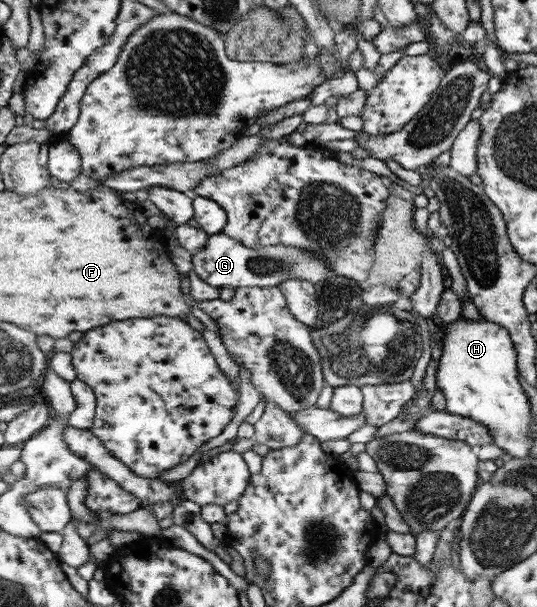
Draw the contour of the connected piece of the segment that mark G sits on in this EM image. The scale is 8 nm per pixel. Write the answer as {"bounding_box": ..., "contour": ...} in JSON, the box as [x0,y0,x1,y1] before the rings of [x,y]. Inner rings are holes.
{"bounding_box":[191,233,334,288],"contour":[[[219,233],[211,235],[207,244],[197,254],[191,255],[191,264],[193,272],[201,280],[220,288],[227,286],[232,288],[279,287],[282,282],[291,279],[305,279],[313,284],[319,284],[334,275],[334,272],[327,262],[318,261],[317,256],[312,256],[313,254],[313,251],[289,245],[273,245],[254,249],[233,240],[228,234]]]}

